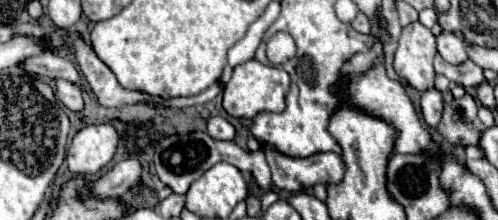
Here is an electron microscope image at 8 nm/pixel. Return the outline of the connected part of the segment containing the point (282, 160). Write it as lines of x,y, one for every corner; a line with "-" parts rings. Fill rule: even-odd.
264,144
264,154
272,170
272,184
280,190
304,192
318,182
340,182
344,176
344,162
340,160
340,154
334,152
320,152
308,158
292,158

